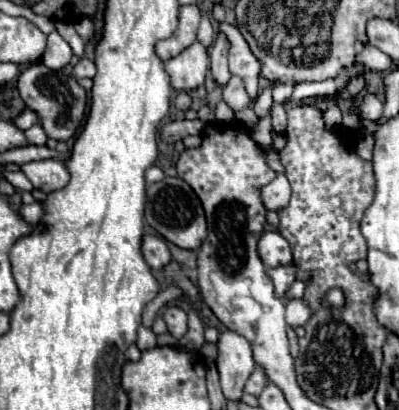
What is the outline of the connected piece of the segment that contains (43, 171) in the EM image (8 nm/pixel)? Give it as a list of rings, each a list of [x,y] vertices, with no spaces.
[[[55,159],[25,163],[21,165],[21,171],[27,175],[27,179],[33,183],[35,189],[41,189],[45,193],[63,189],[69,183],[67,167]]]

